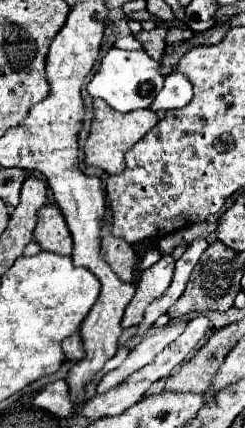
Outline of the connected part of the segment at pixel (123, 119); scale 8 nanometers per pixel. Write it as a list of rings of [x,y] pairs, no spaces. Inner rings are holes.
[[[95,100],[91,132],[89,132],[89,136],[85,140],[85,148],[83,148],[85,166],[97,166],[97,168],[105,170],[107,174],[119,174],[125,164],[125,160],[123,160],[125,152],[131,150],[133,144],[137,144],[157,122],[159,122],[159,118],[151,110],[133,110],[127,114],[119,114],[111,106],[103,104],[103,100]]]

